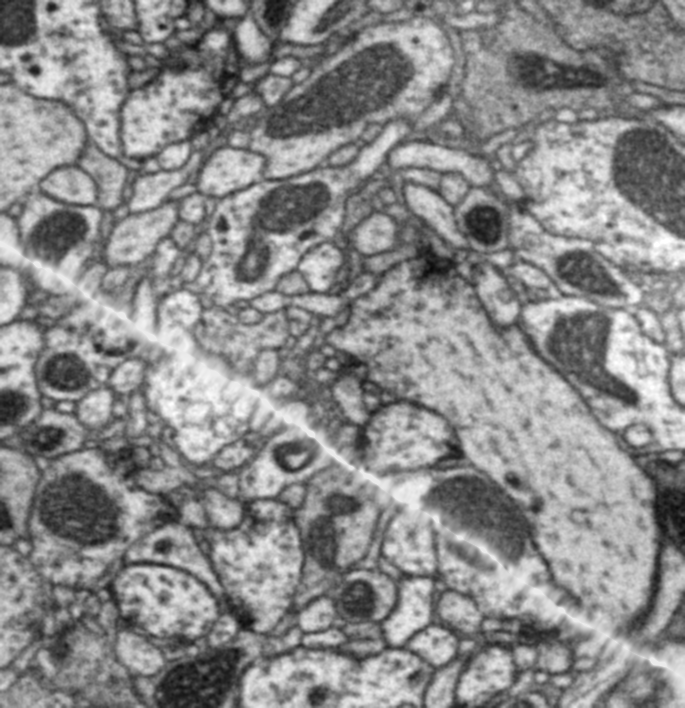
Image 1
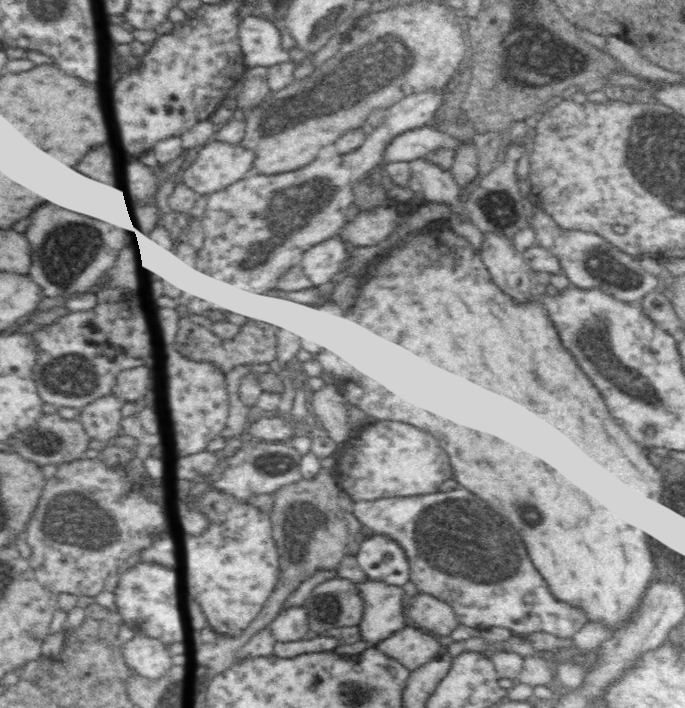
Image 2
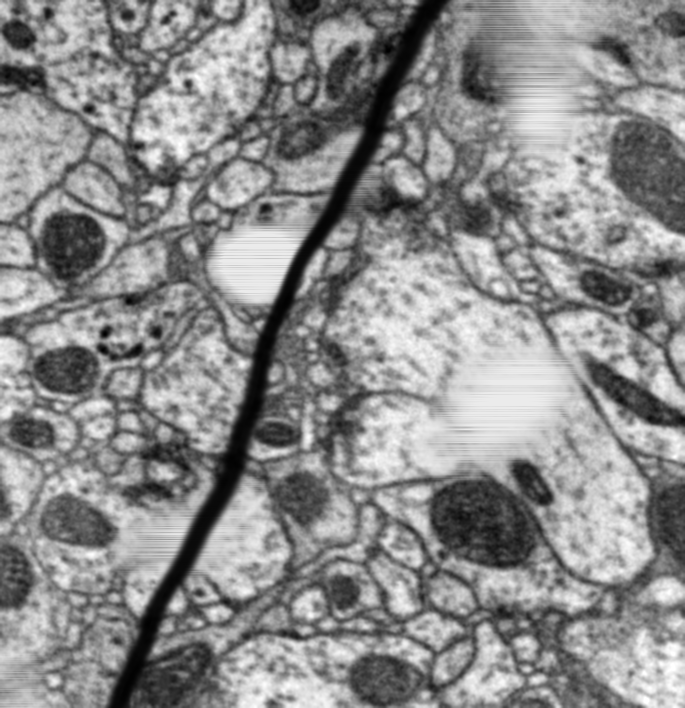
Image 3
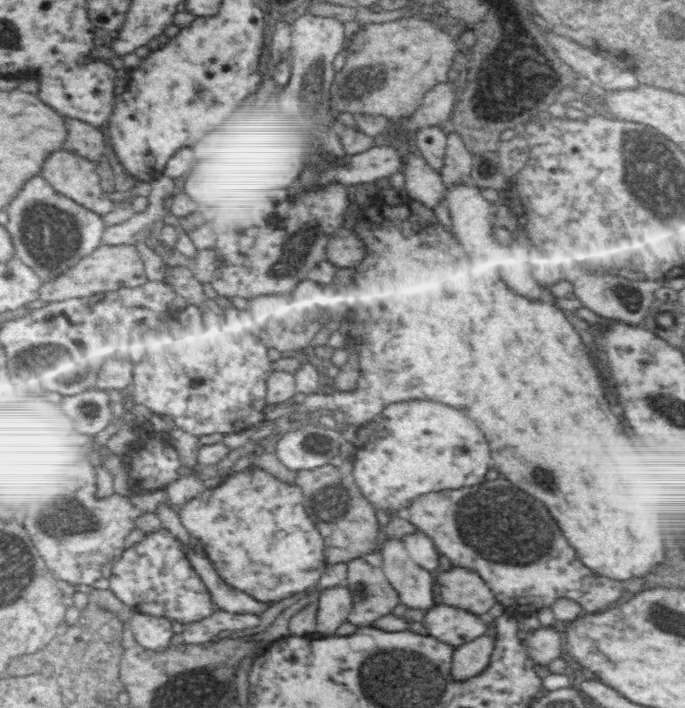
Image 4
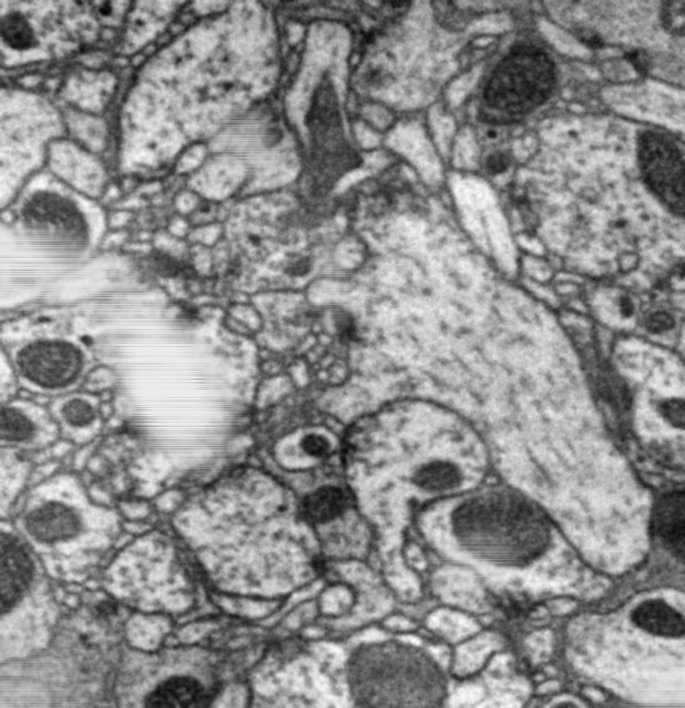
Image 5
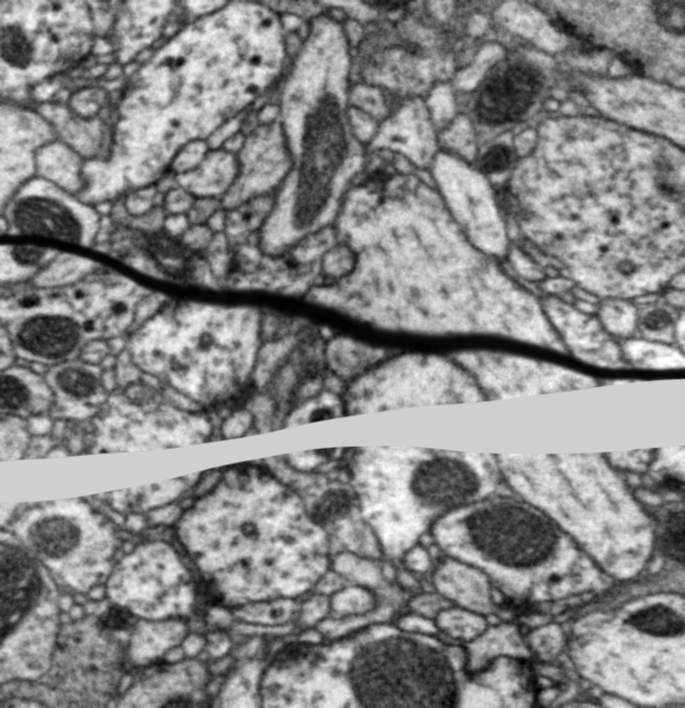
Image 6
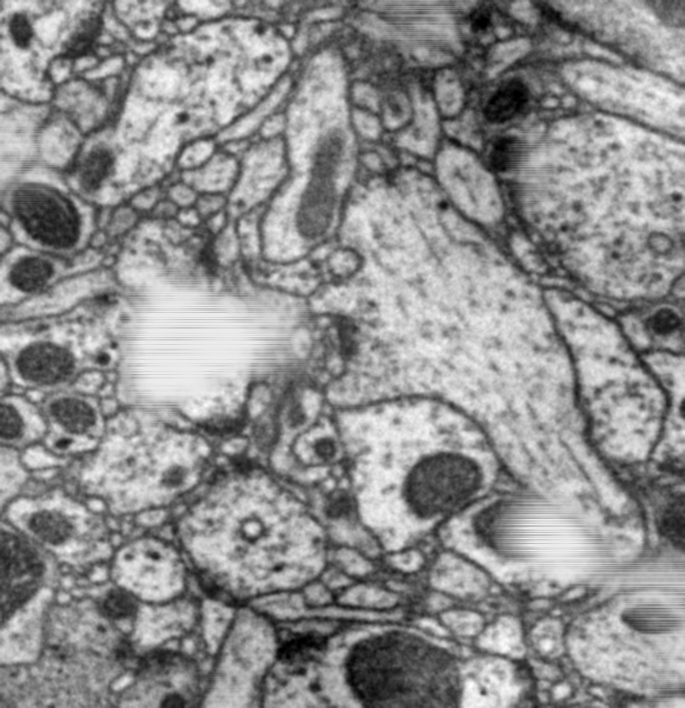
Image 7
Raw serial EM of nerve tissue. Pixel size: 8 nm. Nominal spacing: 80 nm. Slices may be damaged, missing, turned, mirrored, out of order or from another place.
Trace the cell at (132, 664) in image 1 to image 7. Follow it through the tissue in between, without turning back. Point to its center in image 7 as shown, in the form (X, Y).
(153, 624)

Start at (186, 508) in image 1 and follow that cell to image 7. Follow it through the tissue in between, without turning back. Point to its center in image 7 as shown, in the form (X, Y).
(293, 551)

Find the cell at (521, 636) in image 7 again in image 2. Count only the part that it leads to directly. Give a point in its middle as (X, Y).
(422, 682)

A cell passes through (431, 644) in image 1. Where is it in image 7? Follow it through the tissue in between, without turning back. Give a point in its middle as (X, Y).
(464, 622)

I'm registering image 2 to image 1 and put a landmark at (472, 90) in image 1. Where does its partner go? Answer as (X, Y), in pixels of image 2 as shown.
(483, 77)

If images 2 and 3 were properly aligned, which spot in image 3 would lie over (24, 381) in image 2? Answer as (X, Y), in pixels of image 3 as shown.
(23, 376)

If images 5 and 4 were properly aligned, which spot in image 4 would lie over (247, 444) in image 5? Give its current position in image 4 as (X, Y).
(255, 442)

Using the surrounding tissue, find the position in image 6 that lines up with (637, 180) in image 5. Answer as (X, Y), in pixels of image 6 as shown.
(634, 187)

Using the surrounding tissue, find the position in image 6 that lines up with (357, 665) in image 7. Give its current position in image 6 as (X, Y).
(360, 669)

